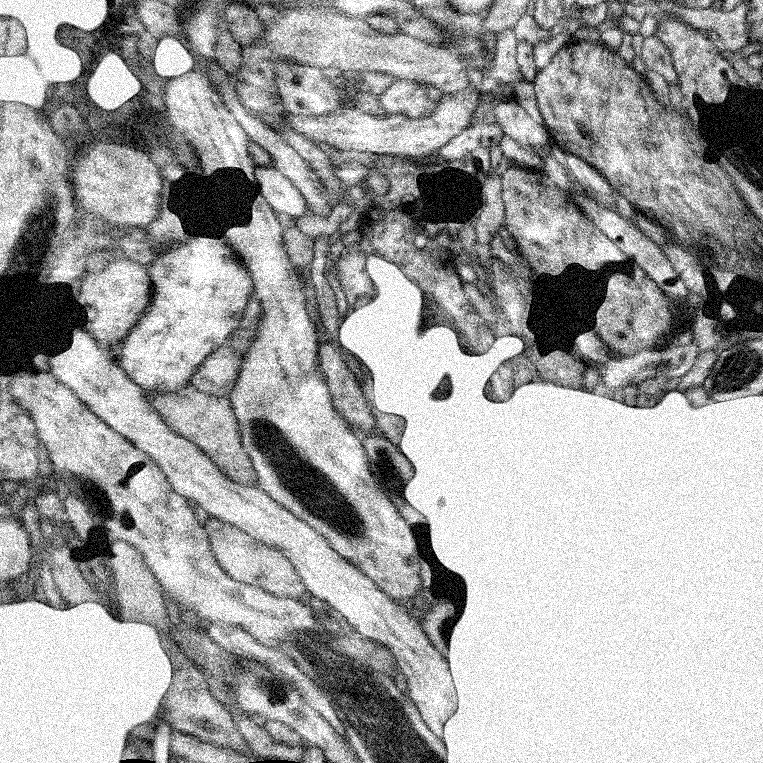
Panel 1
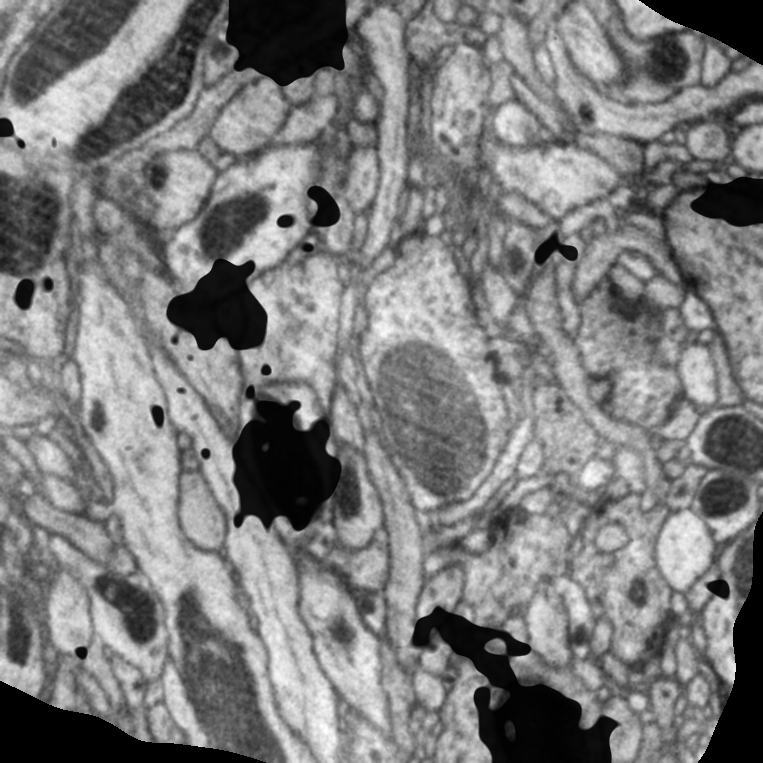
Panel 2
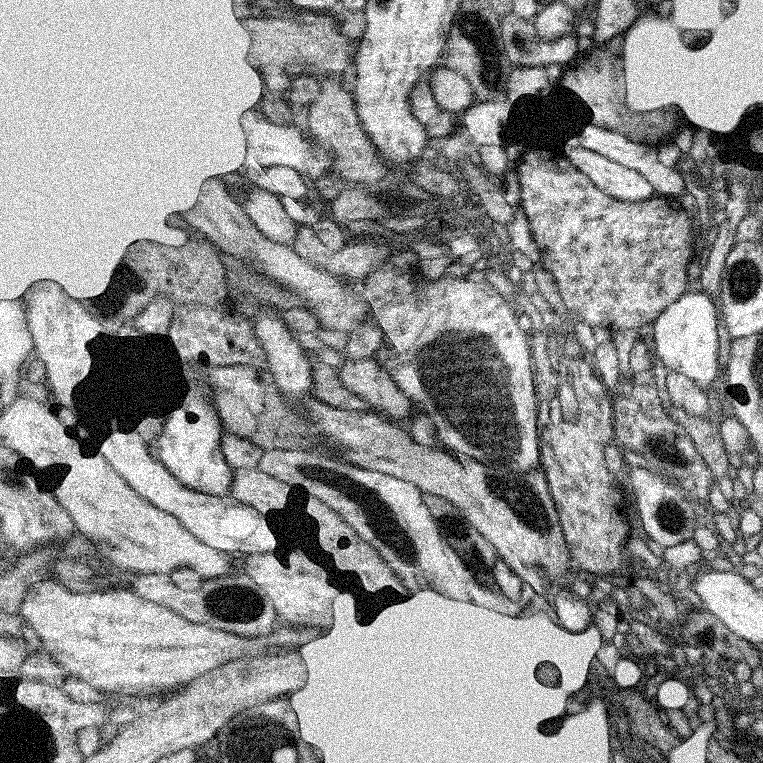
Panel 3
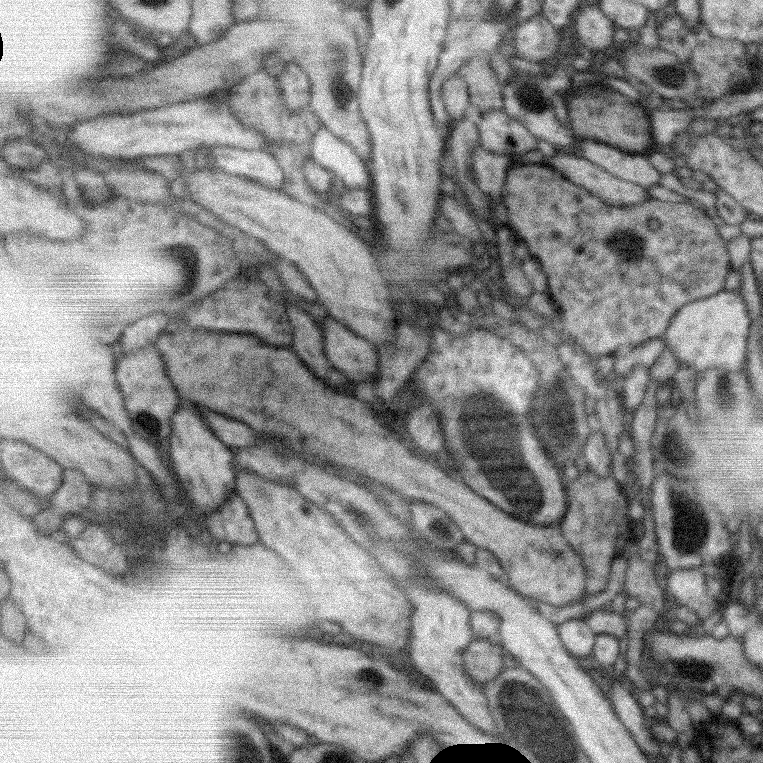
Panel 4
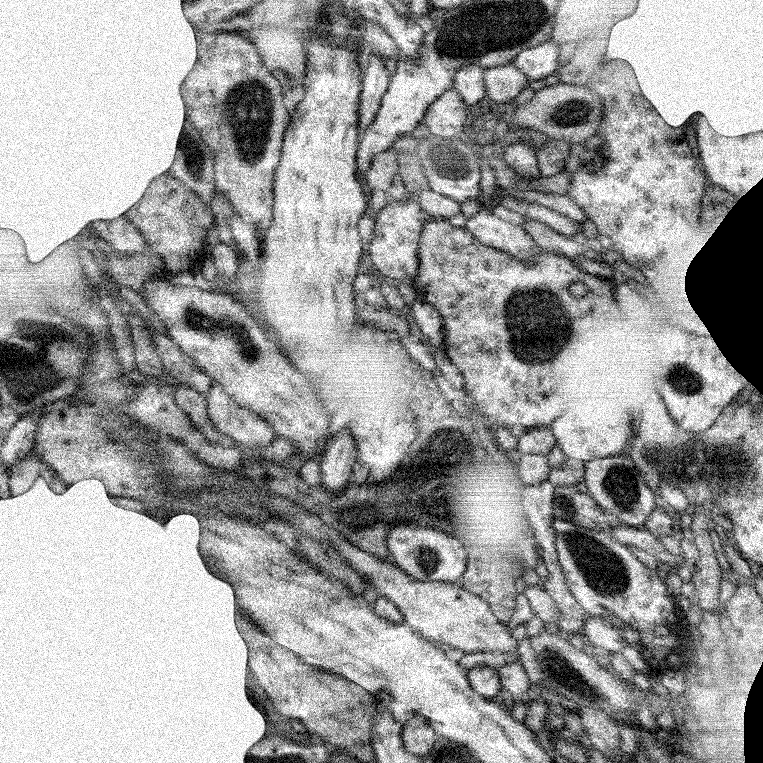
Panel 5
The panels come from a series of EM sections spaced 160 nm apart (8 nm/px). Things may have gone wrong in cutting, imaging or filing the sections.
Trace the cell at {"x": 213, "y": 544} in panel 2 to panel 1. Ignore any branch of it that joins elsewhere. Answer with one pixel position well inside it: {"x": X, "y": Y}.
{"x": 250, "y": 560}

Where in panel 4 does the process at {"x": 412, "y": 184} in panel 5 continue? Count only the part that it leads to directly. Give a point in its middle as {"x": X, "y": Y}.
{"x": 485, "y": 90}

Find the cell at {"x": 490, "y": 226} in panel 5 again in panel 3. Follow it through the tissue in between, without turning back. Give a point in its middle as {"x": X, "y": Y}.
{"x": 623, "y": 183}

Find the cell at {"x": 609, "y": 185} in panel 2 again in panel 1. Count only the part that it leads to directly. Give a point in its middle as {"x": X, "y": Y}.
{"x": 351, "y": 129}

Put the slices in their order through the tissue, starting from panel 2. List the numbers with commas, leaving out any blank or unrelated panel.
2, 1, 3, 4, 5

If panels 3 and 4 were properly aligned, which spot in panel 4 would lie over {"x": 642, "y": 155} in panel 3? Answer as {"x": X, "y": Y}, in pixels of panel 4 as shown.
{"x": 643, "y": 172}

